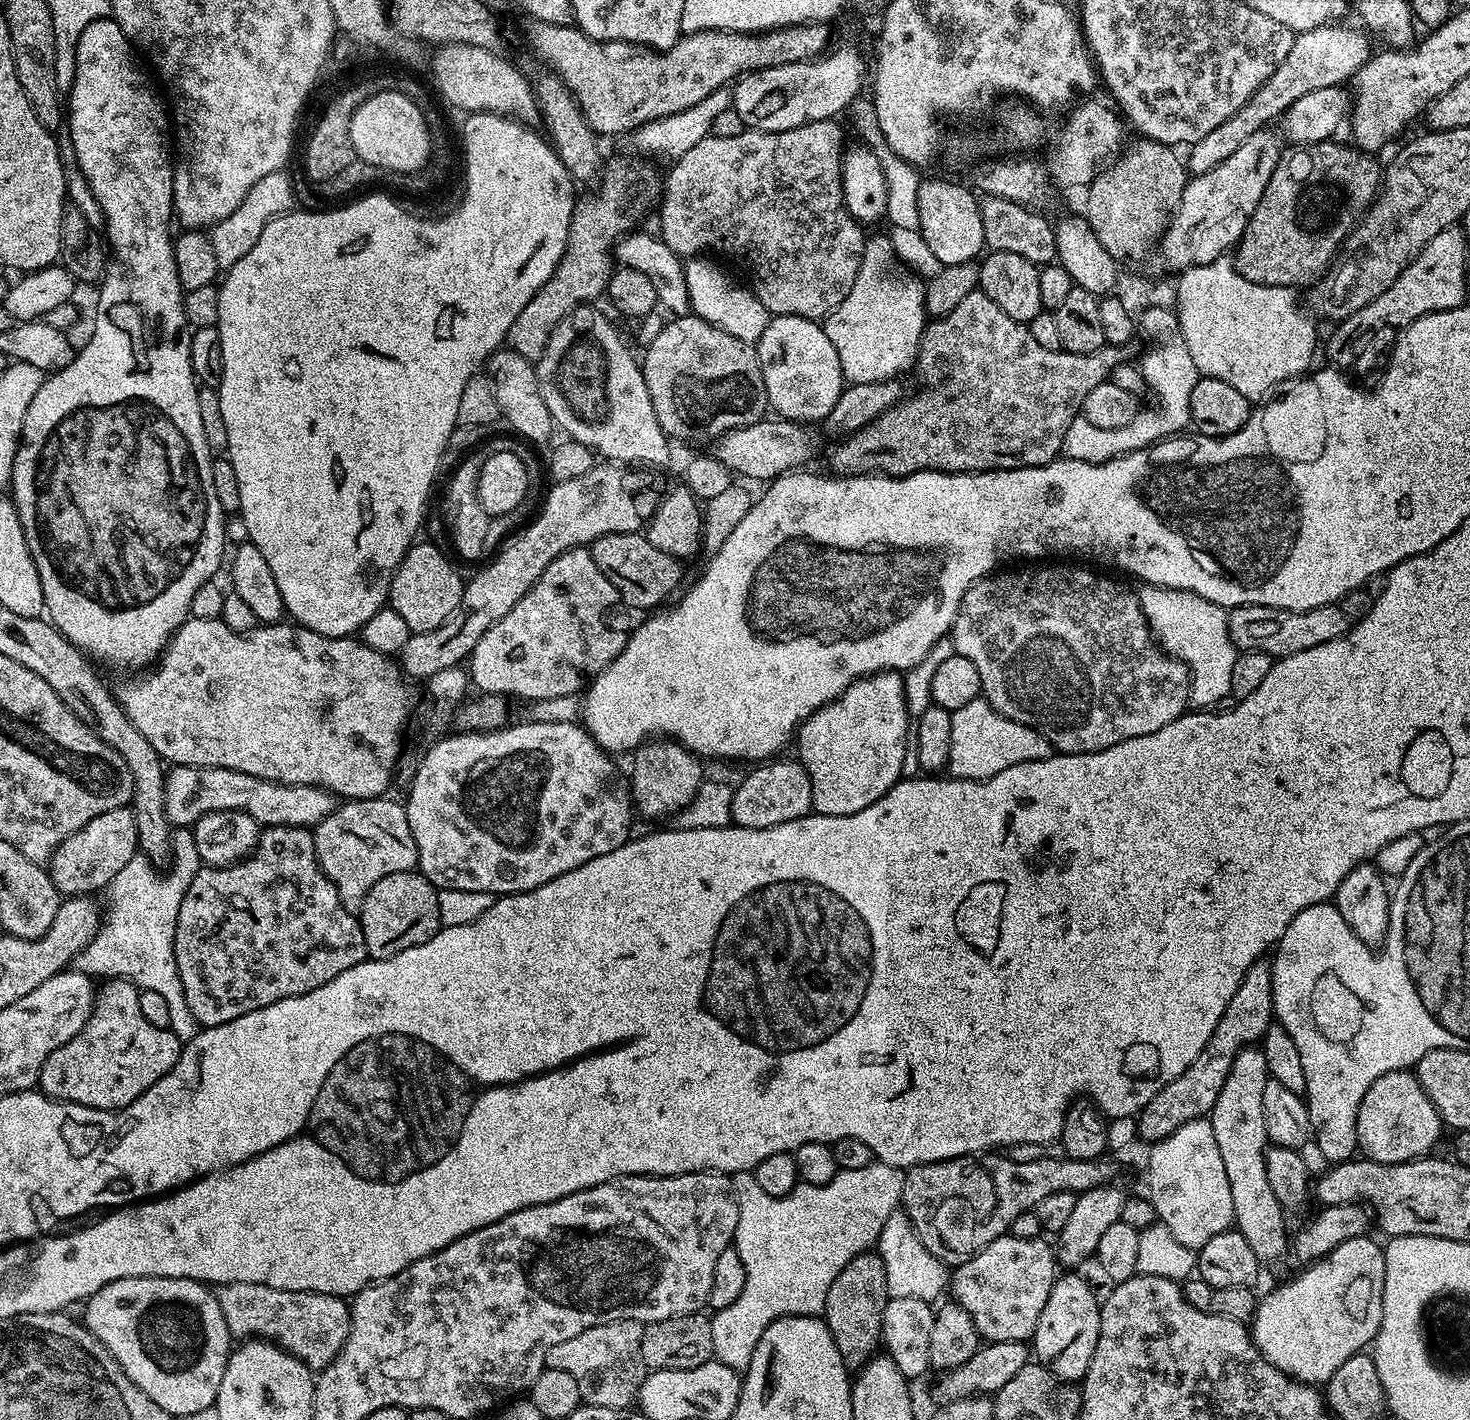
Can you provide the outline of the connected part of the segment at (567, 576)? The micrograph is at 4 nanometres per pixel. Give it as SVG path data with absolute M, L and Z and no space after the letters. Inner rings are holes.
M587 547L569 548L561 556L554 558L554 562L550 562L550 566L546 566L546 570L540 575L538 582L534 582L532 589L516 603L514 610L510 610L510 614L506 614L506 618L502 618L497 624L490 626L490 630L486 630L486 634L482 634L478 646L474 646L472 655L466 661L471 687L477 688L475 690L477 693L489 696L505 698L517 696L517 701L520 702L535 702L546 698L562 698L583 693L586 685L595 680L599 672L606 670L610 666L610 662L614 662L614 658L618 658L618 654L622 654L626 642L632 636L634 627L632 616L634 616L633 609L629 608L622 598L622 594L614 586L614 582L610 582L610 578L606 578L606 574L602 574L602 570L598 570L598 562L594 562L591 551Z

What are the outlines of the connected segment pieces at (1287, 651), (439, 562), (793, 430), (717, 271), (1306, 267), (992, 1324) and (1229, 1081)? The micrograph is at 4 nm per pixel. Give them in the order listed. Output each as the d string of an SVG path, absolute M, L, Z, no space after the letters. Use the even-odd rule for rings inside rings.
M1339 603L1318 606L1305 612L1287 612L1281 608L1244 604L1241 608L1233 608L1227 613L1226 623L1232 643L1237 649L1245 652L1265 652L1273 658L1289 656L1295 652L1310 650L1310 646L1330 642L1344 635L1350 627Z
M413 543L396 567L388 598L390 606L402 614L402 619L412 632L432 632L456 613L456 607L464 596L466 580L434 545L420 543Z
M765 418L716 437L714 455L733 474L740 474L748 480L771 482L778 476L803 469L807 460L819 454L820 436L812 428L815 427L794 420Z
M692 258L684 264L685 286L688 287L691 311L706 322L726 330L726 334L734 334L734 338L742 338L748 344L755 344L760 339L762 330L766 330L770 314L766 306L754 293L751 287L731 280L722 269L708 258Z
M1323 140L1317 144L1288 146L1281 151L1280 161L1274 166L1274 174L1270 174L1270 182L1266 182L1266 190L1262 194L1262 202L1258 202L1258 206L1246 226L1246 230L1240 235L1240 243L1234 249L1234 267L1238 274L1242 274L1242 278L1262 286L1296 290L1299 289L1299 284L1311 285L1324 275L1326 267L1335 259L1349 232L1355 227L1357 221L1365 215L1368 208L1372 206L1382 187L1382 164L1376 161L1377 157L1375 155L1362 154L1359 148L1349 146L1347 143L1345 143L1346 145L1336 143L1332 140Z
M1011 1234L999 1236L990 1246L986 1246L973 1256L961 1259L960 1264L950 1276L950 1296L972 1315L974 1326L985 1341L1022 1340L1031 1341L1036 1335L1038 1318L1042 1318L1042 1310L1046 1306L1046 1298L1050 1298L1050 1290L1058 1275L1056 1254L1051 1243L1044 1238L1018 1238Z
M1259 1047L1242 1048L1230 1066L1230 1074L1224 1079L1218 1102L1214 1102L1210 1119L1214 1138L1218 1141L1218 1150L1226 1166L1226 1178L1230 1178L1230 1198L1234 1198L1234 1224L1250 1242L1250 1250L1261 1262L1276 1260L1290 1248L1290 1232L1284 1229L1284 1205L1274 1198L1270 1190L1270 1181L1266 1179L1265 1152L1270 1147L1262 1094L1266 1082L1270 1079L1266 1058Z

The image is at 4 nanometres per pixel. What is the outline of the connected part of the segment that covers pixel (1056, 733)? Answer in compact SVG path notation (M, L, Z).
M1052 562L1049 563L1052 564L1049 568L1036 568L1040 566L1024 566L1021 567L1024 568L1021 572L1004 572L1008 570L1000 570L993 575L984 577L982 580L977 580L976 585L974 585L973 588L962 598L962 602L960 603L960 613L958 613L956 620L952 623L950 637L955 648L955 655L966 658L969 664L973 664L978 670L978 674L980 675L979 691L982 693L983 699L990 707L992 707L992 711L1000 713L1001 717L1004 716L1010 718L1014 722L1025 724L1026 726L1033 728L1034 731L1040 732L1046 739L1048 739L1049 745L1060 754L1082 754L1083 752L1106 750L1110 746L1118 746L1118 742L1126 742L1130 738L1138 738L1142 734L1154 734L1154 730L1162 730L1164 726L1170 726L1170 724L1179 716L1184 715L1190 704L1190 677L1187 666L1183 664L1181 660L1175 660L1173 656L1168 655L1167 651L1156 643L1152 634L1152 629L1147 618L1144 616L1141 597L1137 595L1137 593L1135 596L1126 585L1119 584L1118 581L1111 580L1108 576L1099 576L1098 573L1091 572L1088 568L1075 568L1074 565L1068 563L1072 562Z

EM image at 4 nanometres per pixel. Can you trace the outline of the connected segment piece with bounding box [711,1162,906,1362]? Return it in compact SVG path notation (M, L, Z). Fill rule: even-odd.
M873 1162L862 1166L862 1170L840 1170L837 1171L836 1177L830 1182L826 1182L826 1186L814 1186L813 1184L801 1183L793 1188L790 1194L785 1196L771 1196L766 1194L766 1190L762 1190L762 1186L758 1186L755 1175L752 1172L737 1172L731 1177L732 1190L736 1194L738 1202L738 1226L736 1227L736 1238L734 1247L738 1250L738 1254L744 1263L746 1270L746 1286L742 1286L742 1294L738 1294L738 1302L734 1302L730 1306L719 1309L711 1317L712 1322L712 1347L718 1350L718 1356L721 1361L728 1362L747 1362L754 1354L754 1346L758 1344L758 1338L762 1338L764 1328L770 1326L770 1322L774 1322L783 1316L820 1316L826 1306L826 1294L830 1294L830 1286L834 1282L834 1278L838 1278L838 1274L842 1274L844 1267L849 1264L858 1254L869 1251L879 1241L882 1230L893 1219L892 1216L901 1207L904 1198L904 1178L906 1172L903 1168L895 1168L889 1164L881 1164Z

